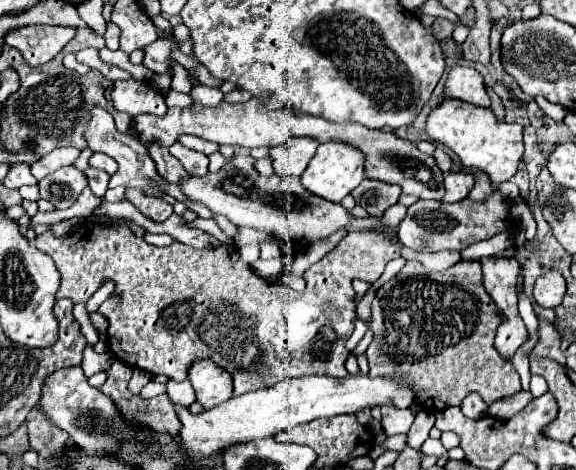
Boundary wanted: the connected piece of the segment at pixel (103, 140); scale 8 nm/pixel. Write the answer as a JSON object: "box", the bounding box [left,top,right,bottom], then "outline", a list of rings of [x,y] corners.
{"box":[84,108,164,196],"outline":[[[92,108],[90,110],[90,120],[86,124],[84,136],[86,136],[86,142],[88,142],[88,146],[90,146],[92,152],[104,152],[104,154],[112,156],[118,162],[118,174],[114,174],[110,178],[108,189],[116,188],[116,186],[134,186],[134,188],[144,190],[150,196],[164,196],[158,188],[152,186],[156,180],[162,180],[162,178],[158,176],[156,164],[148,156],[146,146],[136,136],[118,132],[116,126],[114,126],[114,118],[104,108]]]}

